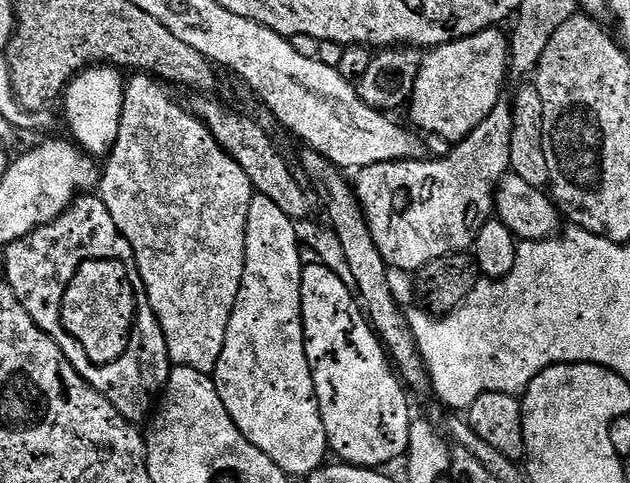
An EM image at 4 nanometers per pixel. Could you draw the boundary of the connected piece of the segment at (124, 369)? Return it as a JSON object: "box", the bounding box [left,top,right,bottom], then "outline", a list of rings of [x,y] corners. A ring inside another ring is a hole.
{"box":[84,333,172,425],"outline":[[[129,333],[129,342],[118,359],[101,363],[95,362],[90,354],[84,354],[84,357],[90,363],[90,367],[98,371],[98,375],[94,375],[94,381],[89,381],[90,385],[103,395],[120,415],[135,425],[149,416],[172,370],[167,344],[164,347],[146,347],[146,335],[138,333]],[[138,337],[144,337],[144,343],[140,343],[142,339]]]}

